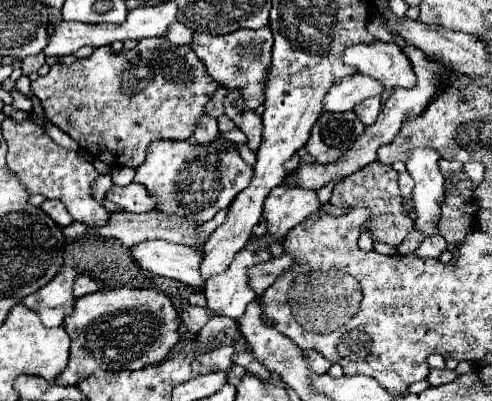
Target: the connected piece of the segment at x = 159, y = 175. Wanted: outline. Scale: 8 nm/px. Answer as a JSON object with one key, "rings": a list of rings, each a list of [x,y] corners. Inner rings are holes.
{"rings":[[[154,141],[148,147],[146,161],[136,169],[134,181],[142,183],[148,193],[158,197],[158,211],[180,215],[192,213],[192,217],[200,217],[200,221],[210,221],[220,209],[228,207],[232,199],[252,181],[252,167],[246,165],[238,151],[230,151],[216,155],[210,153],[204,145],[192,141]],[[234,157],[236,161],[230,161]]]}

